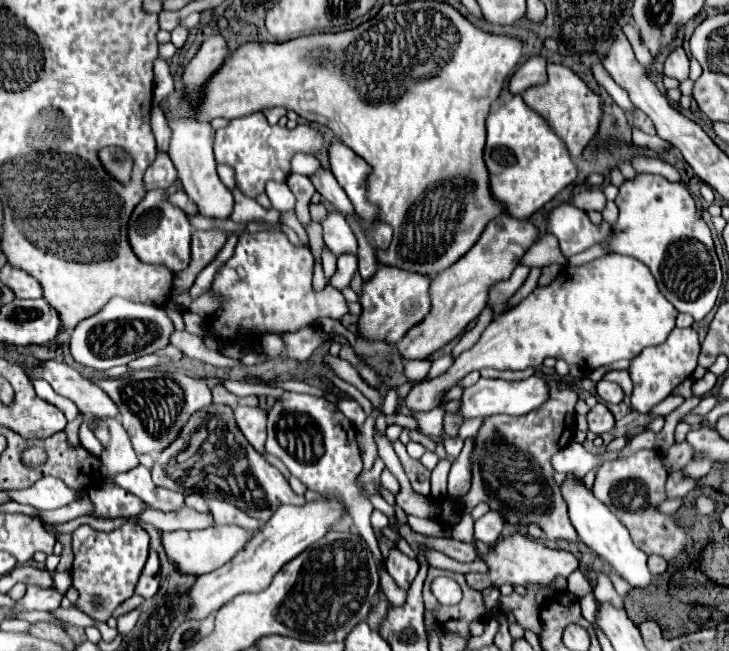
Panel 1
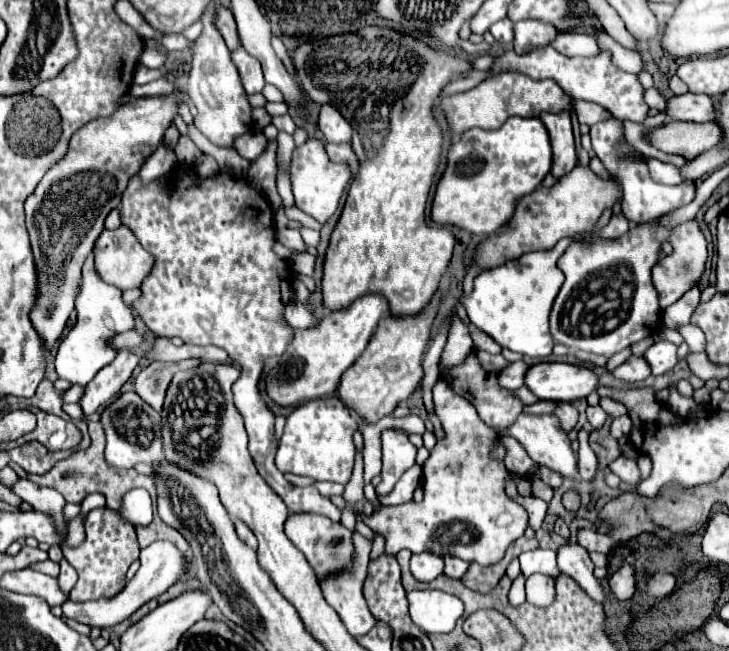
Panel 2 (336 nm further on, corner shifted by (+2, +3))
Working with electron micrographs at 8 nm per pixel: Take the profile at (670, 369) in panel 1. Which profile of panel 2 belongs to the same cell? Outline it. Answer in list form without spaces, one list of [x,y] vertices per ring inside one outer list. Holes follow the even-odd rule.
[[[658,341],[644,353],[644,359],[648,361],[654,377],[664,375],[678,363],[678,347],[670,341]]]

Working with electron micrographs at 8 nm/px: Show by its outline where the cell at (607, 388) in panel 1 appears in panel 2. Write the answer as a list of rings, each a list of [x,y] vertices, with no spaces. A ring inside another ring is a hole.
[[[630,357],[624,365],[616,367],[612,371],[612,375],[618,379],[618,381],[624,381],[624,383],[640,383],[644,381],[648,375],[650,375],[650,367],[646,365],[644,357]]]

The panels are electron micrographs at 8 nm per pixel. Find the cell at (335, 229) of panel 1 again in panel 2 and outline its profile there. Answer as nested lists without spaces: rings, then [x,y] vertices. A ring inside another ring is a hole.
[[[308,139],[302,147],[294,151],[290,179],[292,179],[294,197],[296,197],[296,207],[312,215],[316,221],[324,225],[338,209],[342,193],[350,181],[350,169],[346,165],[332,163],[324,151],[324,145],[316,139]]]

